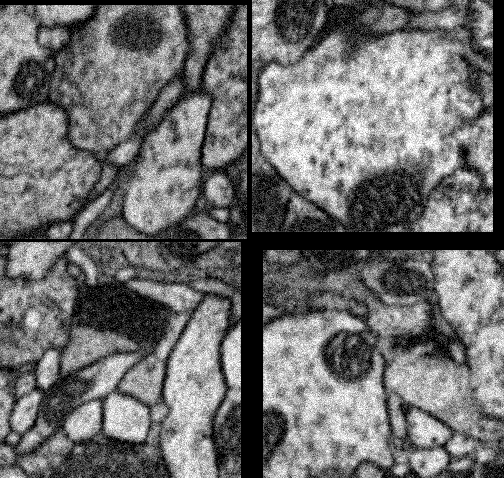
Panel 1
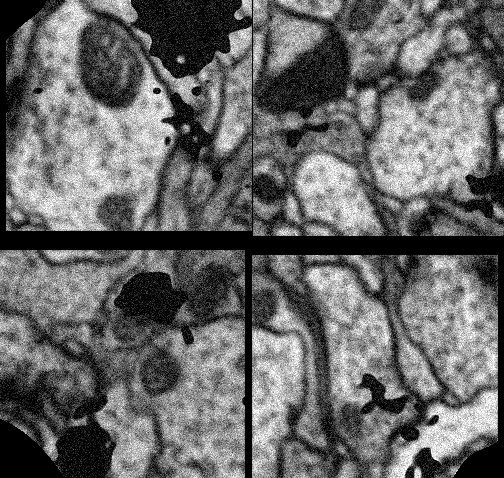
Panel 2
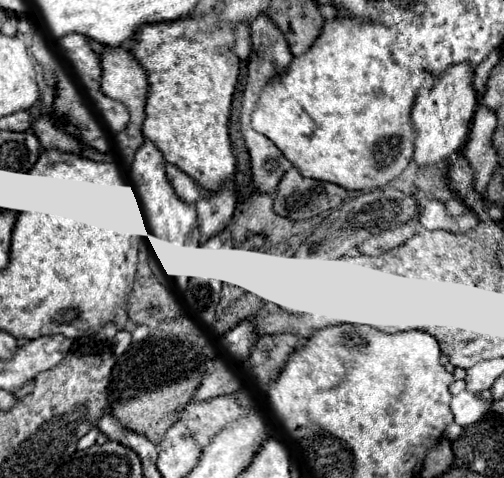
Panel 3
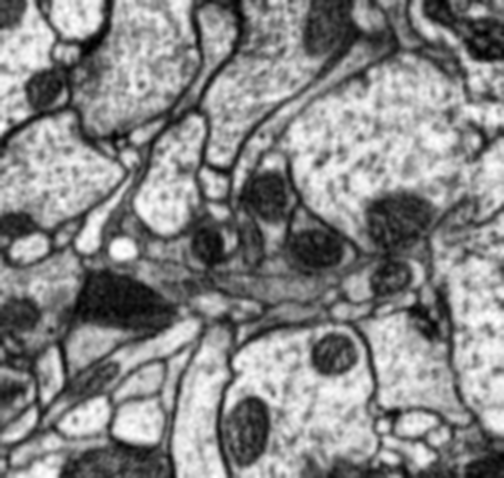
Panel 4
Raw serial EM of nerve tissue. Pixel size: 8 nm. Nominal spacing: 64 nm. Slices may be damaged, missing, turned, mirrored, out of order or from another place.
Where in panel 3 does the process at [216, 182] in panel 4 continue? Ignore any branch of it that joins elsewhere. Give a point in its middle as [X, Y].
[185, 185]

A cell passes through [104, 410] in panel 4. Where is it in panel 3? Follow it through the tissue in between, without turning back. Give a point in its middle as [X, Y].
[179, 454]

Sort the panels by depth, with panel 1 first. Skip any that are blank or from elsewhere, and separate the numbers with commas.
1, 4, 2, 3

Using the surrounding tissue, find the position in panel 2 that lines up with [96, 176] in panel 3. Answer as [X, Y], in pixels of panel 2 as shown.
[429, 186]

